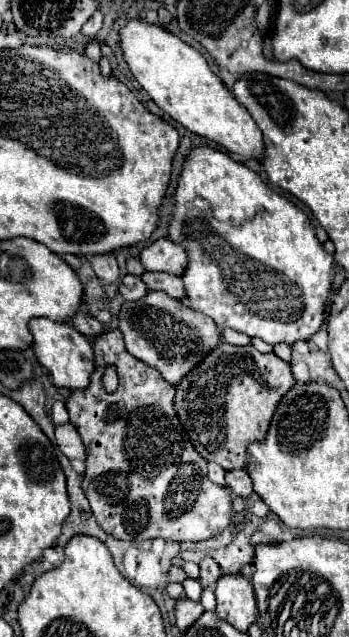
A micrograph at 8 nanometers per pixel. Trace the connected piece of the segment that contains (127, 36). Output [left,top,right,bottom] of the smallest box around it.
[119,18,263,158]

